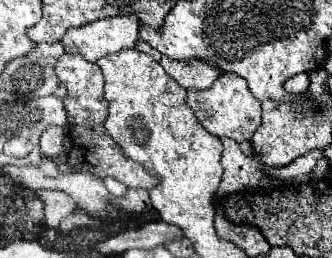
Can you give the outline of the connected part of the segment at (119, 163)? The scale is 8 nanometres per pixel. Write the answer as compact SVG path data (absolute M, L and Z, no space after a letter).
M62 54L56 62L56 76L60 78L62 84L66 84L68 88L68 96L64 100L66 112L68 112L68 124L64 126L66 130L66 154L58 156L58 168L62 170L62 174L68 172L76 172L76 170L90 170L94 172L98 178L104 176L114 176L116 180L124 182L130 188L146 188L150 190L152 186L158 184L156 178L152 178L138 162L126 158L122 154L122 150L118 148L118 144L104 132L102 122L106 120L108 114L108 102L104 100L102 88L104 88L104 78L102 72L96 64L90 64L88 60L84 60L82 56L74 56L74 54Z

